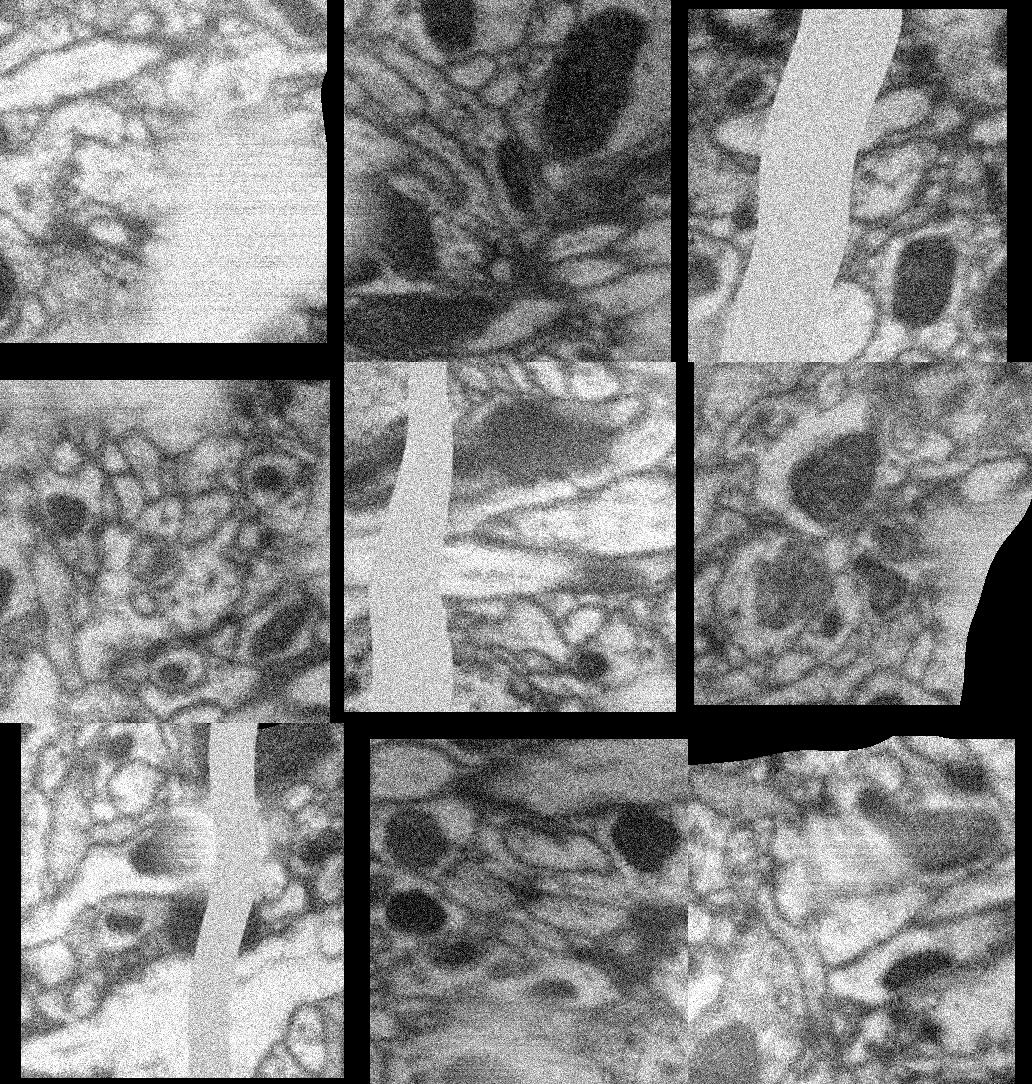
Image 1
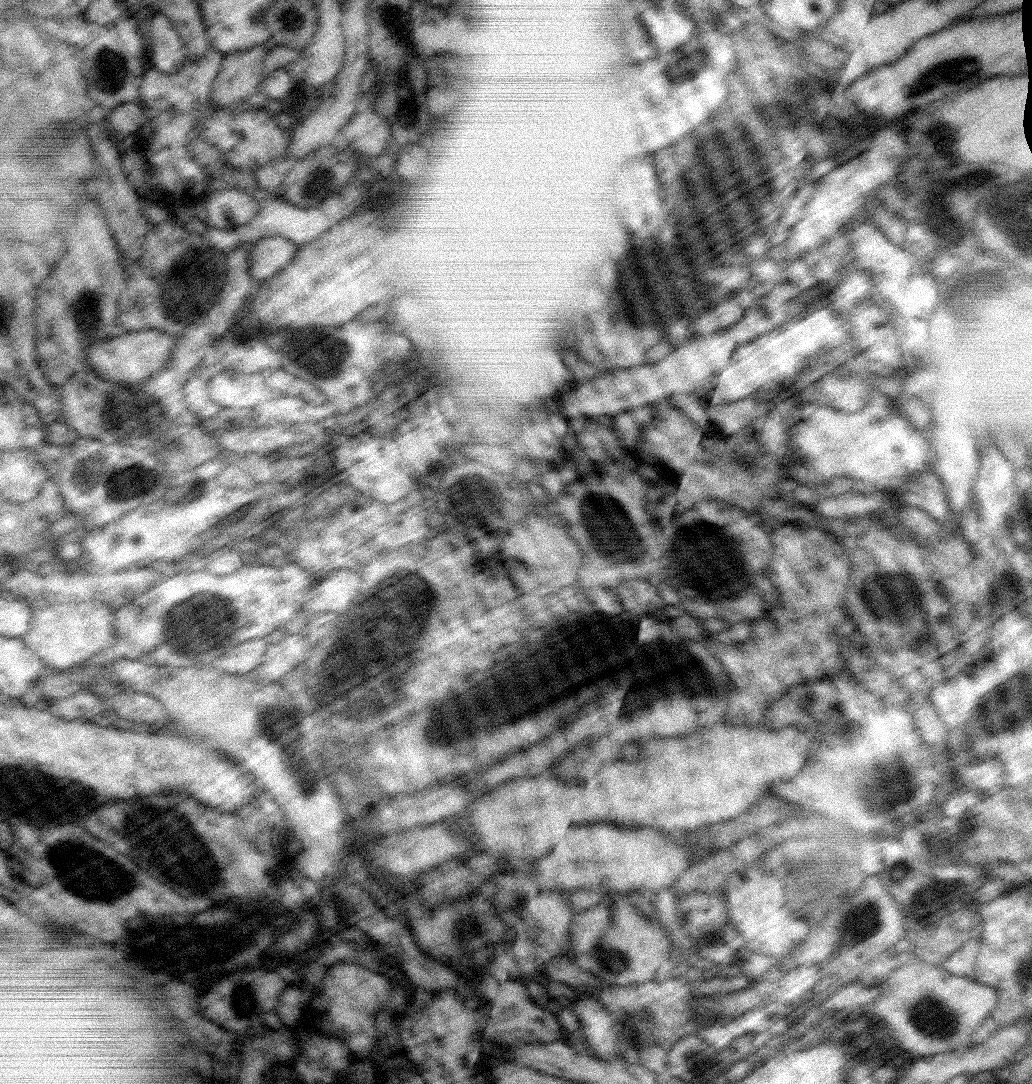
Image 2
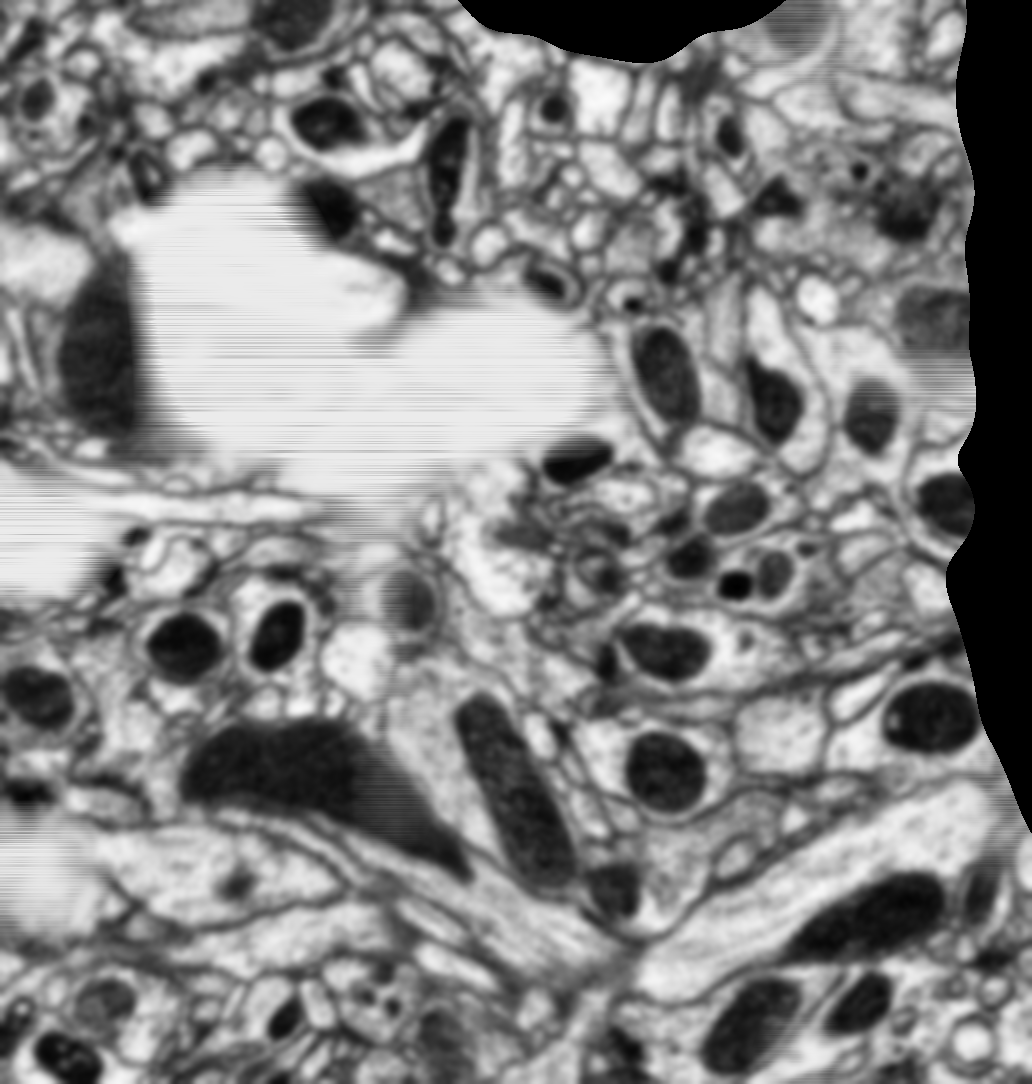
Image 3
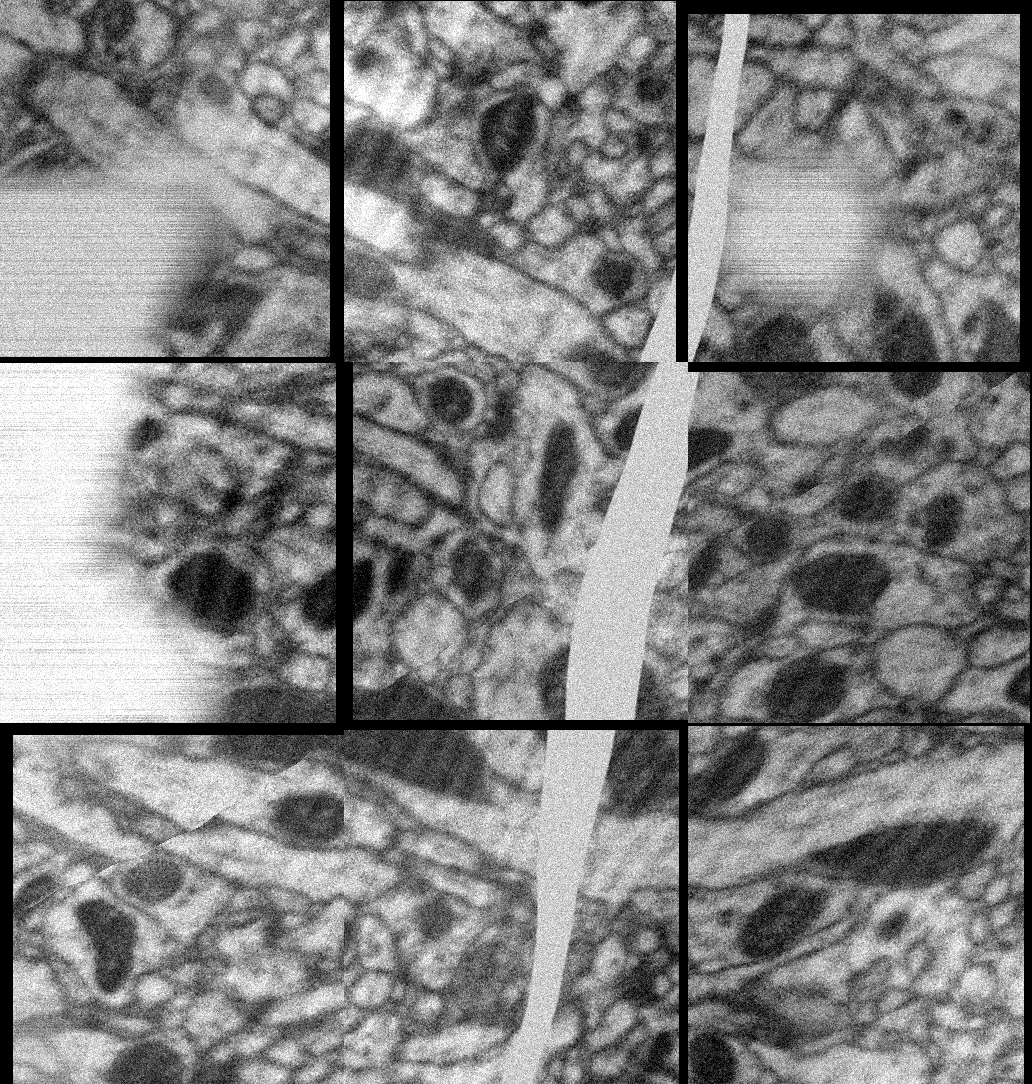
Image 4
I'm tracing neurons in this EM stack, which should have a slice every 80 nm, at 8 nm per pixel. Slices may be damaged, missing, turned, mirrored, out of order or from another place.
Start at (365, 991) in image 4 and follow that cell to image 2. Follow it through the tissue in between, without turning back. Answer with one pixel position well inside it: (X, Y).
(600, 1039)

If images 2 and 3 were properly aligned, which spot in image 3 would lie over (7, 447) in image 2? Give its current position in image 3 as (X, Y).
(860, 535)

